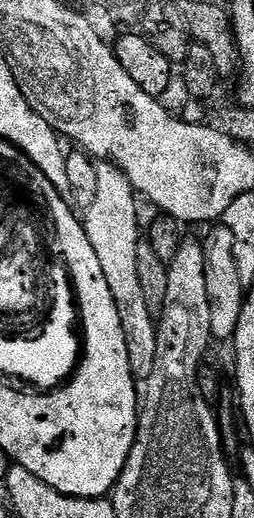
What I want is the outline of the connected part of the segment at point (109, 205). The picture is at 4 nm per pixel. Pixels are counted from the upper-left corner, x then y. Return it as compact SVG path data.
M96 161L98 171L98 192L94 194L94 203L83 214L84 230L94 247L94 255L98 255L98 263L102 263L102 271L106 275L106 283L110 286L110 295L114 295L114 303L118 307L118 319L122 319L122 331L126 335L126 355L130 355L132 376L137 382L147 382L148 376L154 372L154 358L158 356L158 339L156 338L157 318L146 307L146 299L142 296L142 286L138 283L138 243L142 240L142 225L136 218L136 201L138 194L132 188L130 179L111 161Z

